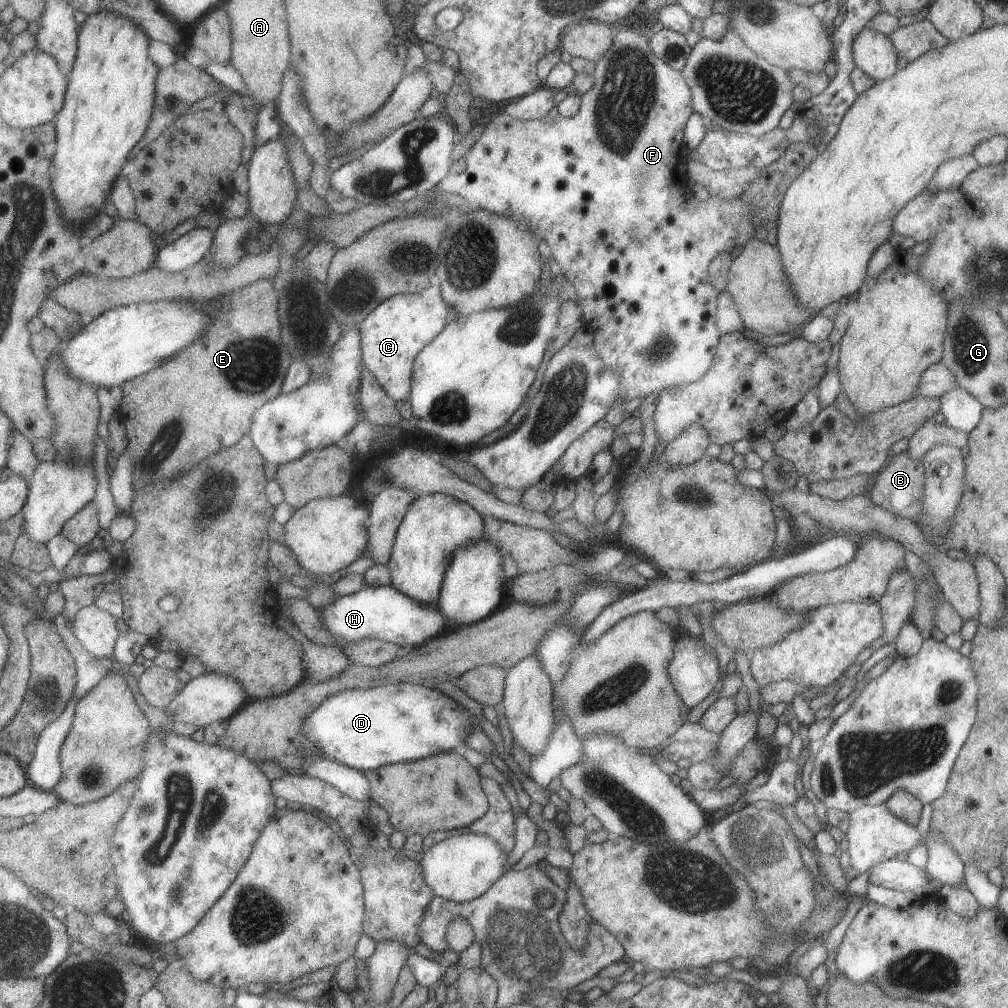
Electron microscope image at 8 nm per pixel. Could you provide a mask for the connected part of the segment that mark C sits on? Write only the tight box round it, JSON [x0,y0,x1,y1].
[357,280,451,403]

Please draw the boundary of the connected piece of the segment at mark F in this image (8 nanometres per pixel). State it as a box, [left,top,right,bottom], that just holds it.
[439,26,755,401]

